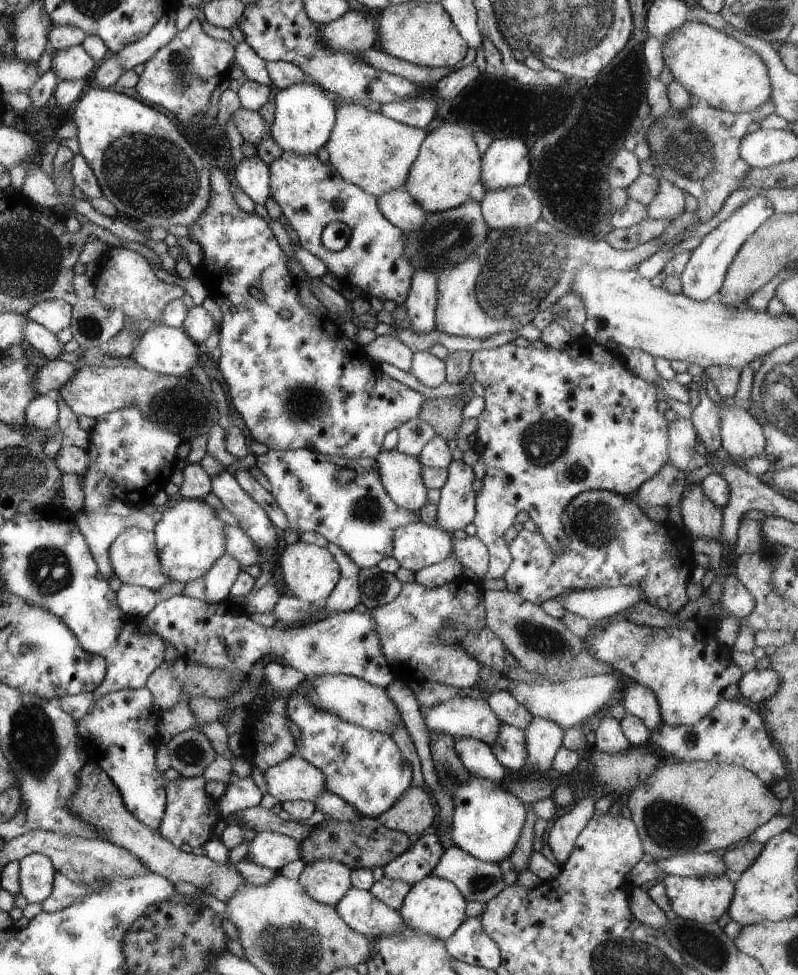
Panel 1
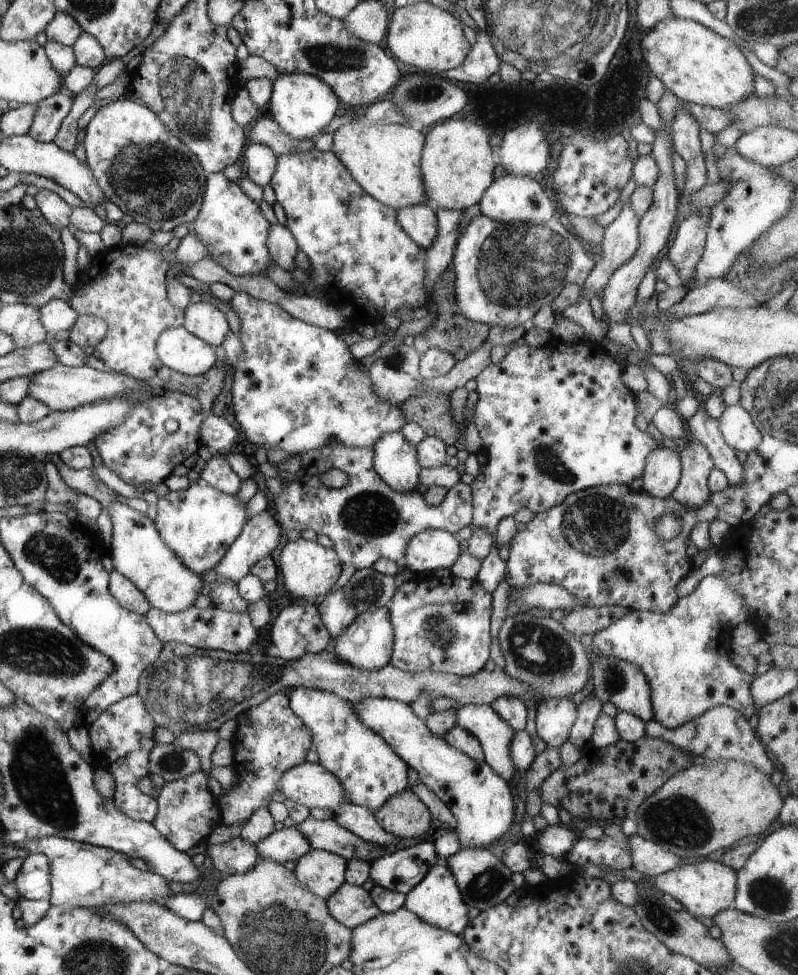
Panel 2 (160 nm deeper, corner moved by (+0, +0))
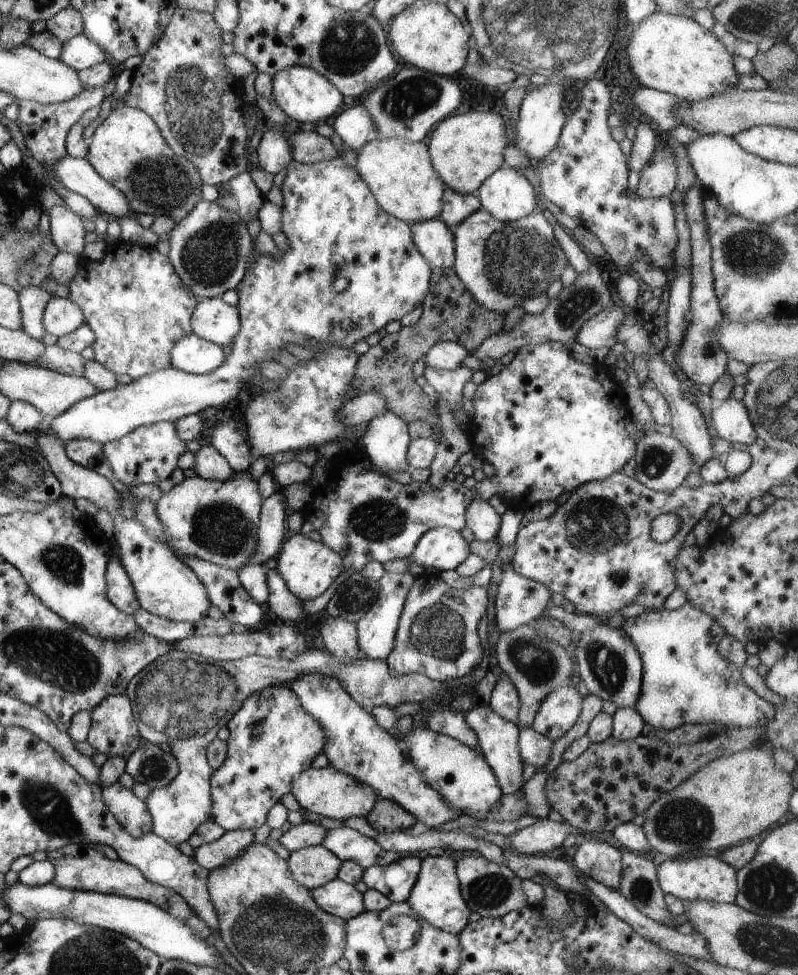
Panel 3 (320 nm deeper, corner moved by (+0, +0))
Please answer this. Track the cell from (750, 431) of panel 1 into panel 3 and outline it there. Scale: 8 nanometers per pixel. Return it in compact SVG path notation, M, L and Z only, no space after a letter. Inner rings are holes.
M731 397L713 408L711 425L716 429L719 438L730 443L750 446L757 437L747 406Z

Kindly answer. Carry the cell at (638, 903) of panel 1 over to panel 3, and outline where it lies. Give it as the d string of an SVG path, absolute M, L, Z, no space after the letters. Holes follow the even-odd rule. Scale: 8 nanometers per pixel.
M586 836L580 840L573 863L578 871L596 882L605 884L608 888L618 888L622 872L621 852L603 839Z

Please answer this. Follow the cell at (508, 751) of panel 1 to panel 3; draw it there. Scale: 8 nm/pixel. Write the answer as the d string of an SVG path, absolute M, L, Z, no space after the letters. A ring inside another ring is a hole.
M532 727L519 729L518 748L520 756L525 763L542 768L550 760L553 749L553 740L536 732Z

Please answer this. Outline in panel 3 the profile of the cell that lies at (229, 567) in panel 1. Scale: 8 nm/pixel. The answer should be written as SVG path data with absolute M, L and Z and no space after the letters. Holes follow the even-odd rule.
M284 488L265 498L261 504L256 534L258 537L257 552L249 559L246 565L252 563L263 564L270 558L275 558L284 542L284 520L289 507L286 501Z

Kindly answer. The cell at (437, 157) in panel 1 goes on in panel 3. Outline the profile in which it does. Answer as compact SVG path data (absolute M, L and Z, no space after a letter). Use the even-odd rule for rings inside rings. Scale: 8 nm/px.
M467 112L447 116L430 134L428 150L431 163L446 187L462 195L475 193L480 185L504 164L504 148L508 145L506 124L495 112Z

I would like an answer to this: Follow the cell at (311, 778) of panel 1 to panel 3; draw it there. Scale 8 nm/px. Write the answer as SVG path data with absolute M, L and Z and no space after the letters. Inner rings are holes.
M328 765L325 768L310 767L301 772L292 781L291 792L296 797L302 809L308 811L313 817L334 818L336 820L346 820L352 816L362 816L364 818L379 799L372 787L359 783L353 776Z

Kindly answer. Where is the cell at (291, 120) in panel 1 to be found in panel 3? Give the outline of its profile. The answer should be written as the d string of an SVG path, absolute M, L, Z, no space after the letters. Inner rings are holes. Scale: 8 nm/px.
M290 65L272 77L273 94L278 106L293 120L320 124L334 116L342 106L343 94L313 68Z

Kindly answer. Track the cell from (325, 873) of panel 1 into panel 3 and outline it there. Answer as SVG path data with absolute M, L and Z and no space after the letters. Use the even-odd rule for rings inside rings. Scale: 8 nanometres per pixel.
M324 845L292 851L287 861L292 877L308 890L334 880L342 863Z

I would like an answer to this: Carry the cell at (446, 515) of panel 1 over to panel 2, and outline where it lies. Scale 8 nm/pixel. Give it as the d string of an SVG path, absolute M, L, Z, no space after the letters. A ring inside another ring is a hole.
M328 443L322 448L295 454L288 462L280 463L284 490L274 499L274 516L278 519L284 532L296 529L298 532L312 528L318 535L326 535L332 542L332 548L338 554L341 562L341 573L338 577L340 589L348 579L360 569L370 568L379 558L385 558L395 563L401 563L406 554L408 541L419 532L428 529L442 529L457 535L458 530L472 526L473 506L472 489L461 481L447 490L444 500L439 505L429 505L425 496L417 489L401 493L388 486L373 465L374 451L371 448L344 447L338 443ZM338 469L348 475L344 488L331 489L324 486L319 476L325 470Z

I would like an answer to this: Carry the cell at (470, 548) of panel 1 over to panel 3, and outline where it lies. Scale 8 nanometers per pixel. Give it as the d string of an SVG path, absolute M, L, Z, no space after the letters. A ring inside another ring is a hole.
M473 496L465 510L465 526L468 526L474 536L482 542L488 542L498 537L501 516L480 497Z

